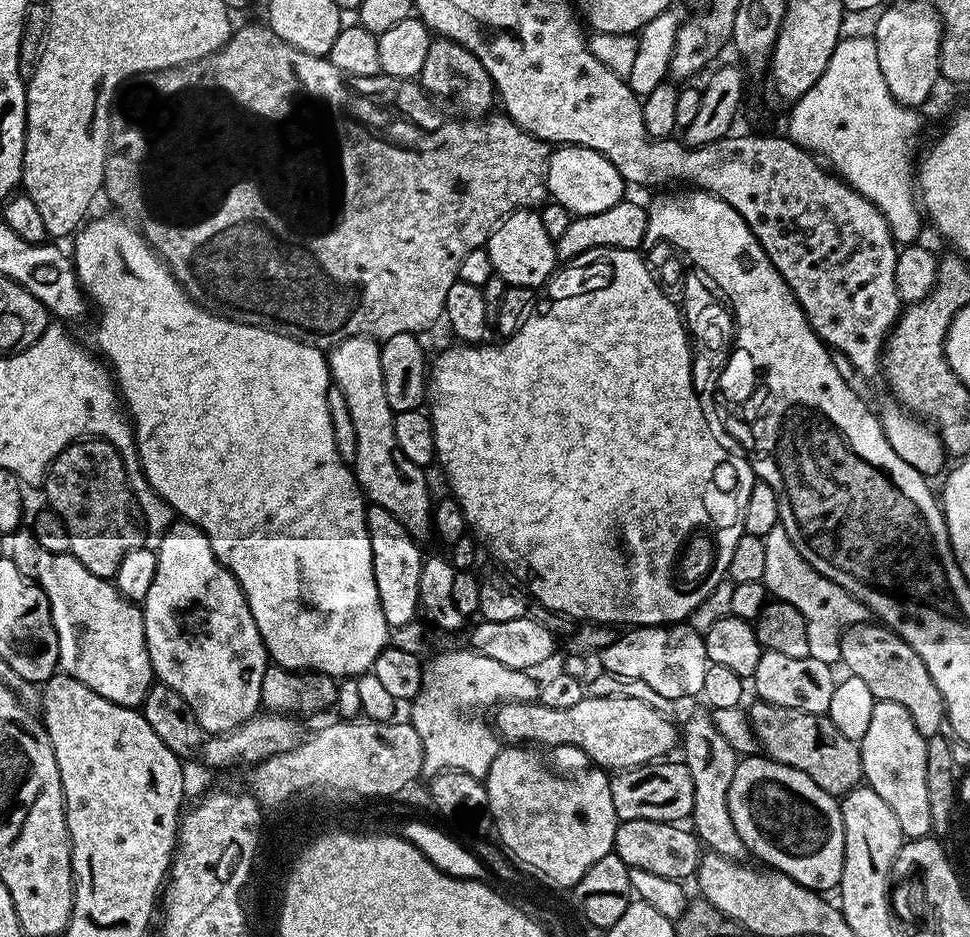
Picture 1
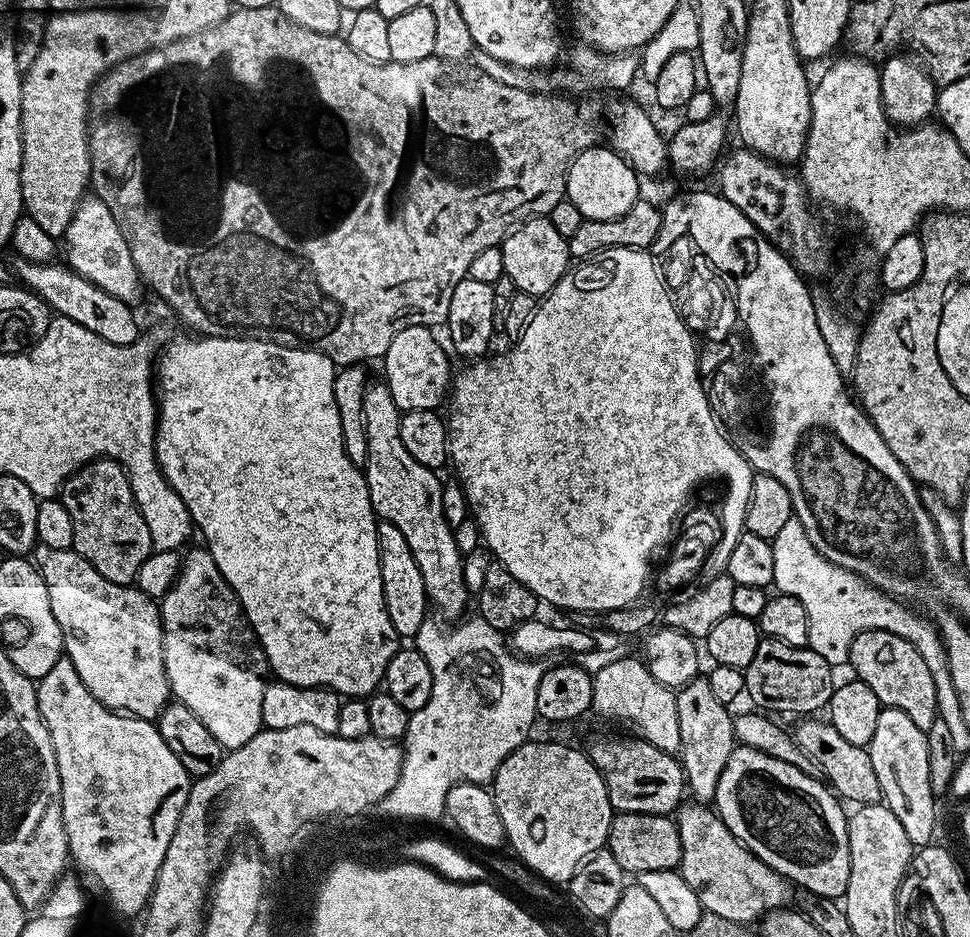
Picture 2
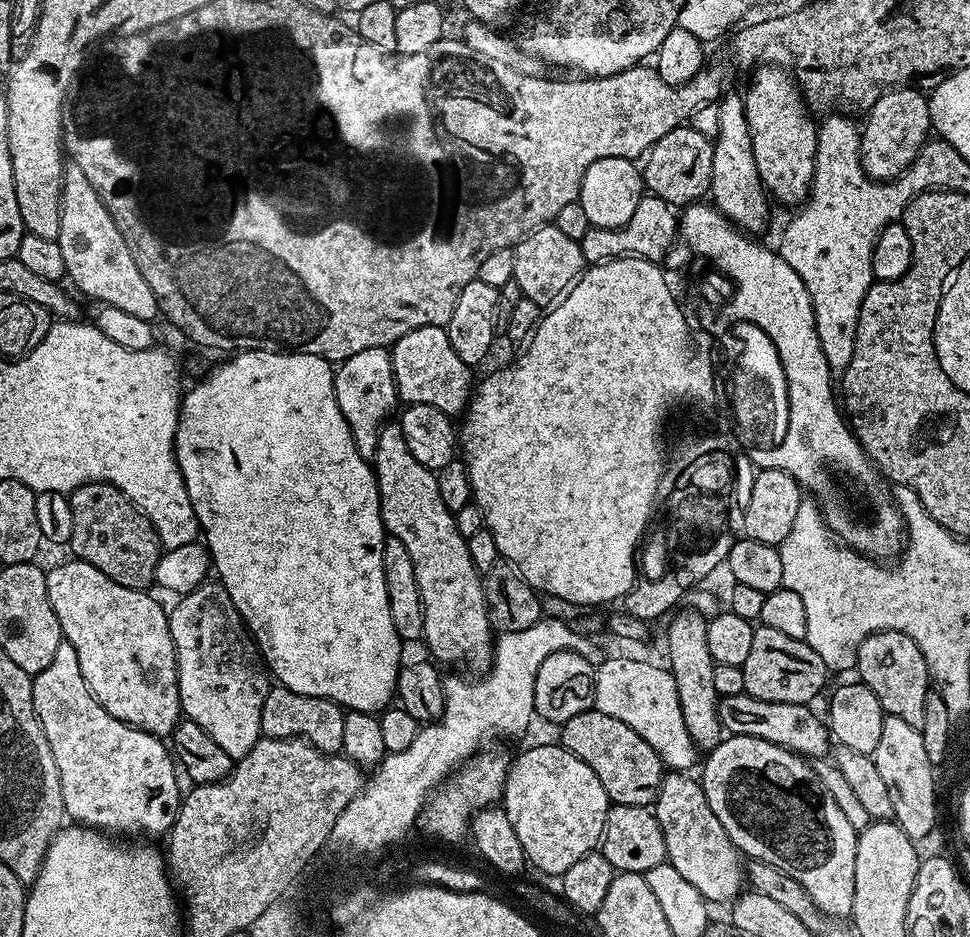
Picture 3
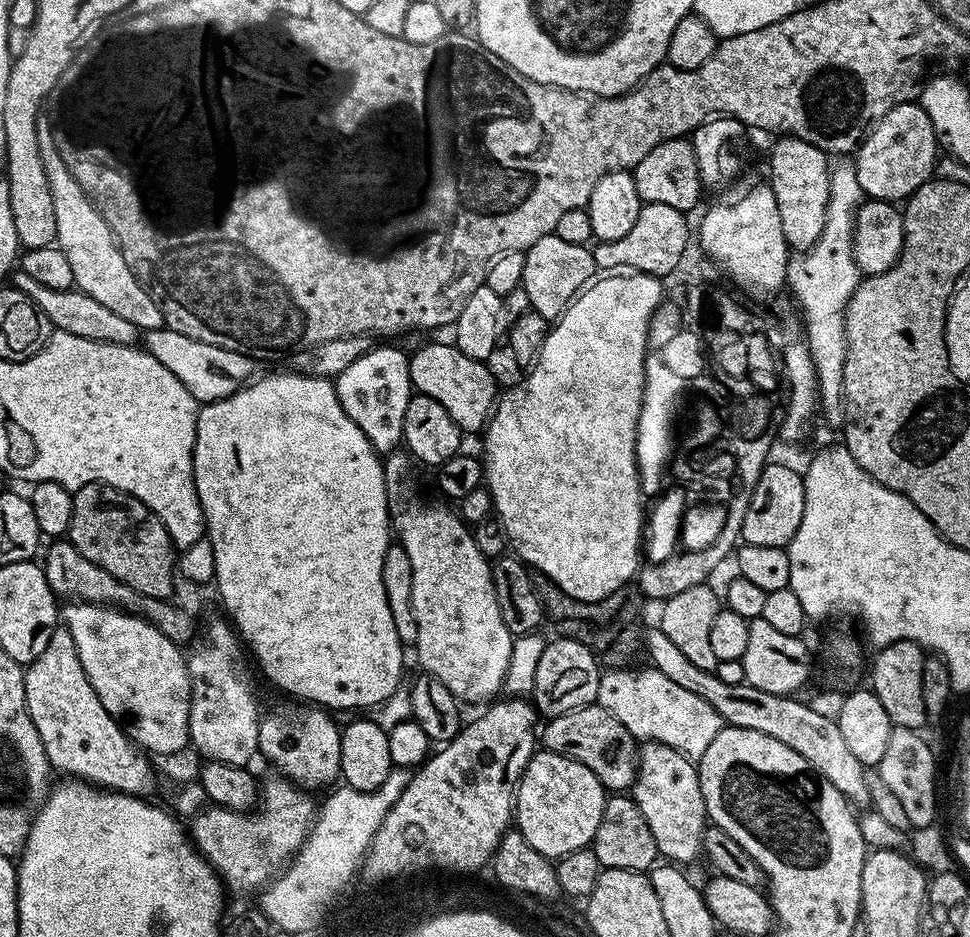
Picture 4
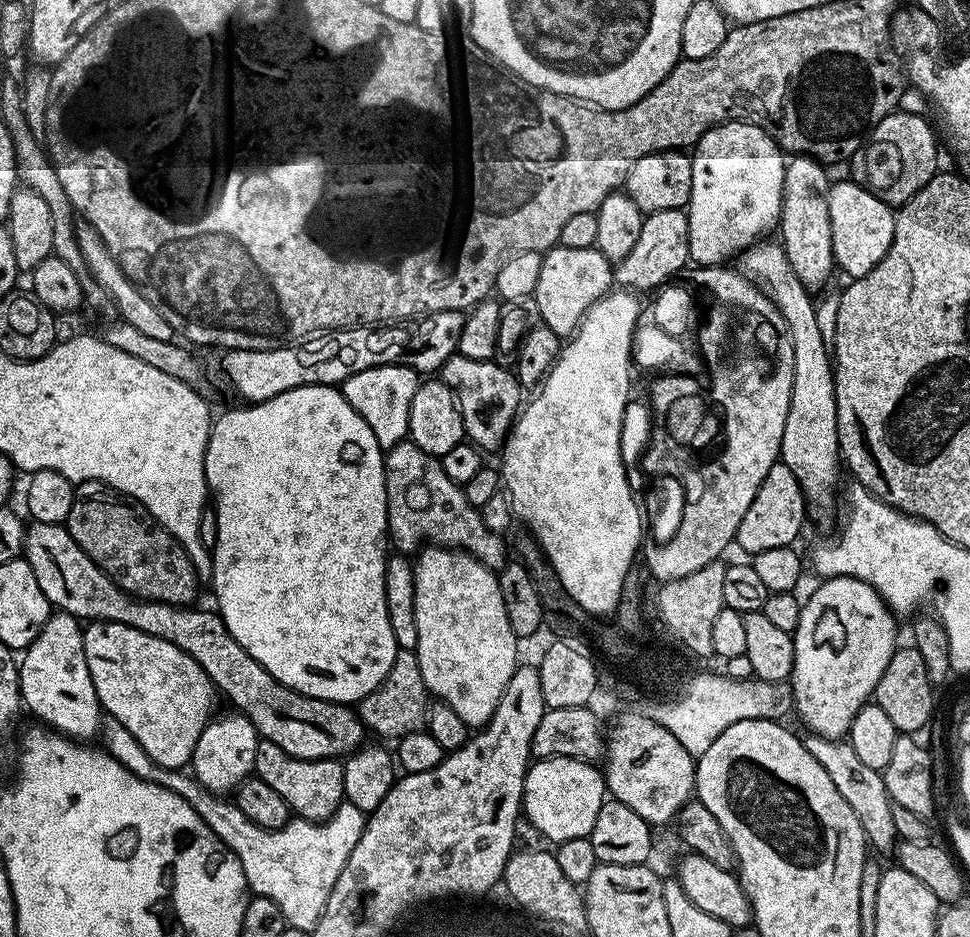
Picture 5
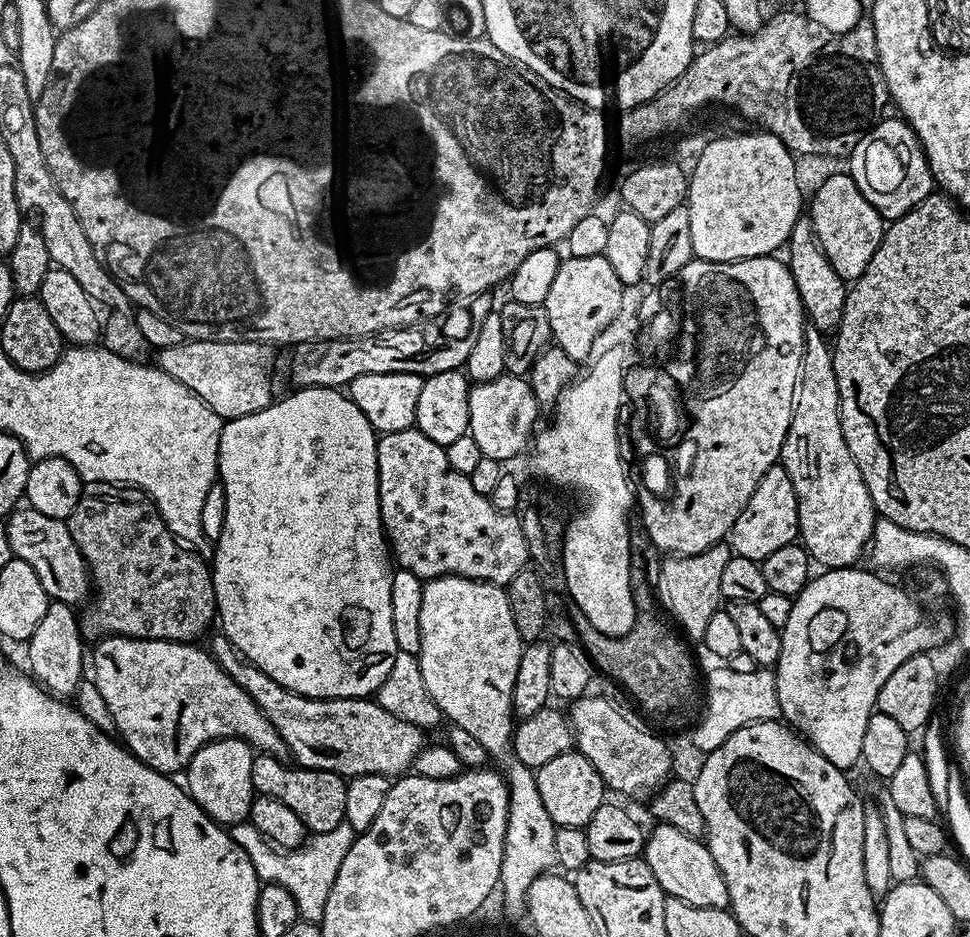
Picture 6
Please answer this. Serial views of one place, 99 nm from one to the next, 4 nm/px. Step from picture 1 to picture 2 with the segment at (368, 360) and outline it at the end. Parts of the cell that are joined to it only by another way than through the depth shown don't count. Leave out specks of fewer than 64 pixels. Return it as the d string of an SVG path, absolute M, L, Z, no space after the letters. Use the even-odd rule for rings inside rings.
M369 383L365 387L362 414L368 443L368 462L363 465L362 471L370 490L372 509L380 520L390 522L402 530L414 554L414 562L418 562L418 570L422 570L422 582L426 582L431 607L435 611L437 608L441 617L463 617L470 593L462 578L464 557L458 550L458 542L454 542L453 528L442 514L444 484L436 477L439 475L433 469L410 458L410 450L402 446L402 413L398 406L394 406L394 398L390 398L387 384Z

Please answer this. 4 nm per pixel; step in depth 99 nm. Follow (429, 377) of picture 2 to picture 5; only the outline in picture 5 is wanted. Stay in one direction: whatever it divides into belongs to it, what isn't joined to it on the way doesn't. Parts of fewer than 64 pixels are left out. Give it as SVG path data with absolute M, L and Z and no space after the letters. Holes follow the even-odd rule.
M462 355L451 356L440 369L438 376L447 384L456 396L456 405L460 407L465 437L481 450L499 449L508 438L516 417L522 411L520 391L522 385L516 379L515 371L496 364L495 359L475 360Z

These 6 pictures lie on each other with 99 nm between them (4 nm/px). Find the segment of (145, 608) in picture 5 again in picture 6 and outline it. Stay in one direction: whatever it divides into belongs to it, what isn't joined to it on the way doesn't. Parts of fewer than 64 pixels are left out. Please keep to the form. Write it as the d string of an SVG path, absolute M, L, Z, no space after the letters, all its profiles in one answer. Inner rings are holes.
M20 506L7 517L6 523L13 557L26 562L26 566L34 566L34 574L38 574L38 582L42 582L42 590L46 590L49 601L57 600L76 606L79 600L89 599L88 563L82 558L65 521ZM216 634L210 651L218 666L254 698L283 738L293 761L301 768L322 769L345 778L360 775L399 778L411 769L416 755L426 747L425 729L395 717L375 699L339 696L333 700L319 700L286 690L286 686L278 686L270 674L250 663L223 634Z

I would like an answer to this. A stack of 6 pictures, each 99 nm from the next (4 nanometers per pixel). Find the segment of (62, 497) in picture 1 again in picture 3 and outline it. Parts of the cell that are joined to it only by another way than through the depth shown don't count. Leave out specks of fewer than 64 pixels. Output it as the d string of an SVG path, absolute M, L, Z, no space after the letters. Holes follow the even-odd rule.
M84 484L68 496L74 514L71 555L102 570L106 578L127 588L147 589L155 578L162 545L154 526L135 504L112 484Z

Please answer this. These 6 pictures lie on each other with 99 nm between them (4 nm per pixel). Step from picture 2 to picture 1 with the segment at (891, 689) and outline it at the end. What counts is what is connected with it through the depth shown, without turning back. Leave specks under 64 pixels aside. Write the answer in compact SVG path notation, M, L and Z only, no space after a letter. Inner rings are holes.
M865 622L850 626L840 639L839 663L848 667L853 676L862 678L874 694L876 701L898 702L903 706L910 718L914 718L914 726L918 726L918 734L924 737L941 735L946 724L944 699L934 686L934 678L930 678L930 670L926 670L926 662L910 650L910 646L897 632L885 628L879 622Z

